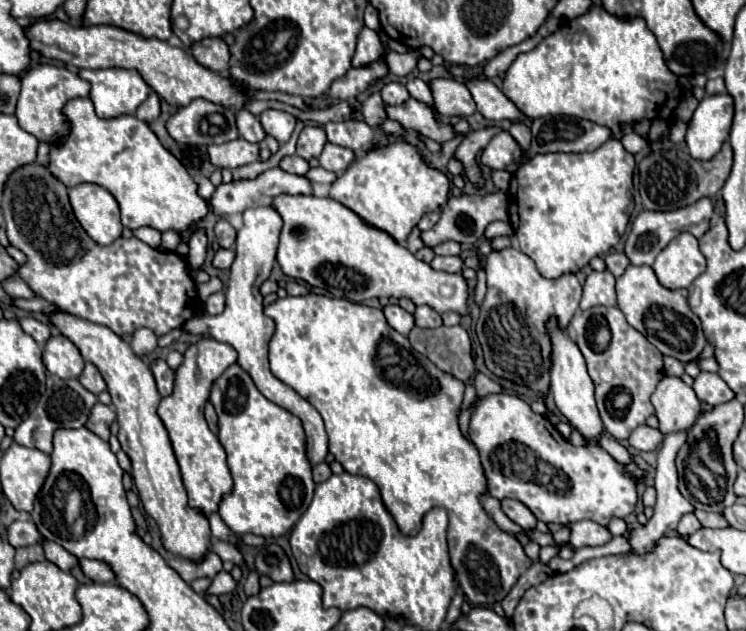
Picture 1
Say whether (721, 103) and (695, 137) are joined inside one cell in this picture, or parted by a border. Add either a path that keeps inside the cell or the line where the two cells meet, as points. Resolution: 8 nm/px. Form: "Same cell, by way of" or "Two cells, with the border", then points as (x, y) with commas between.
Same cell, by way of (708, 112)

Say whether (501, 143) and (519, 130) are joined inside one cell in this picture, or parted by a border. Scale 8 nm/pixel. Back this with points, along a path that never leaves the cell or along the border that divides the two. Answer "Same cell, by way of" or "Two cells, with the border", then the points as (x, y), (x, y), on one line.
Two cells, with the border (509, 131), (510, 134), (513, 136), (513, 139), (516, 140), (516, 142), (520, 144), (520, 146), (523, 149)

